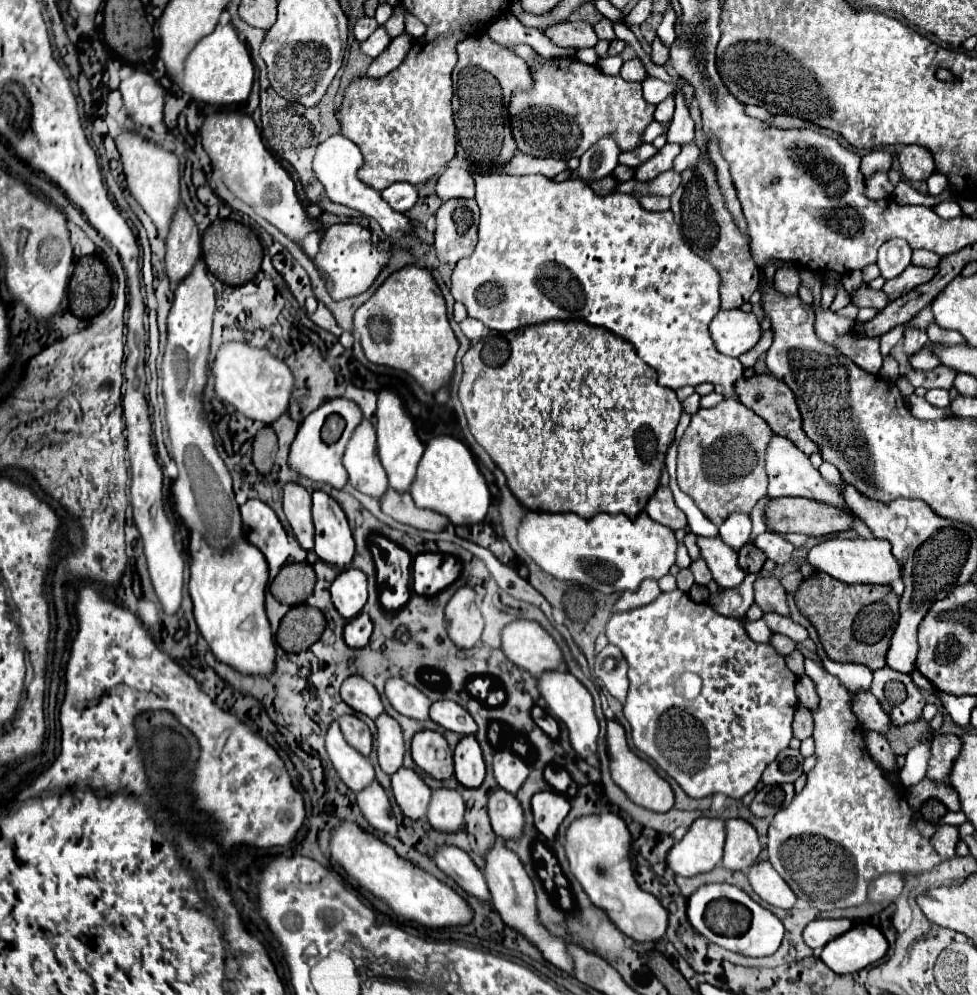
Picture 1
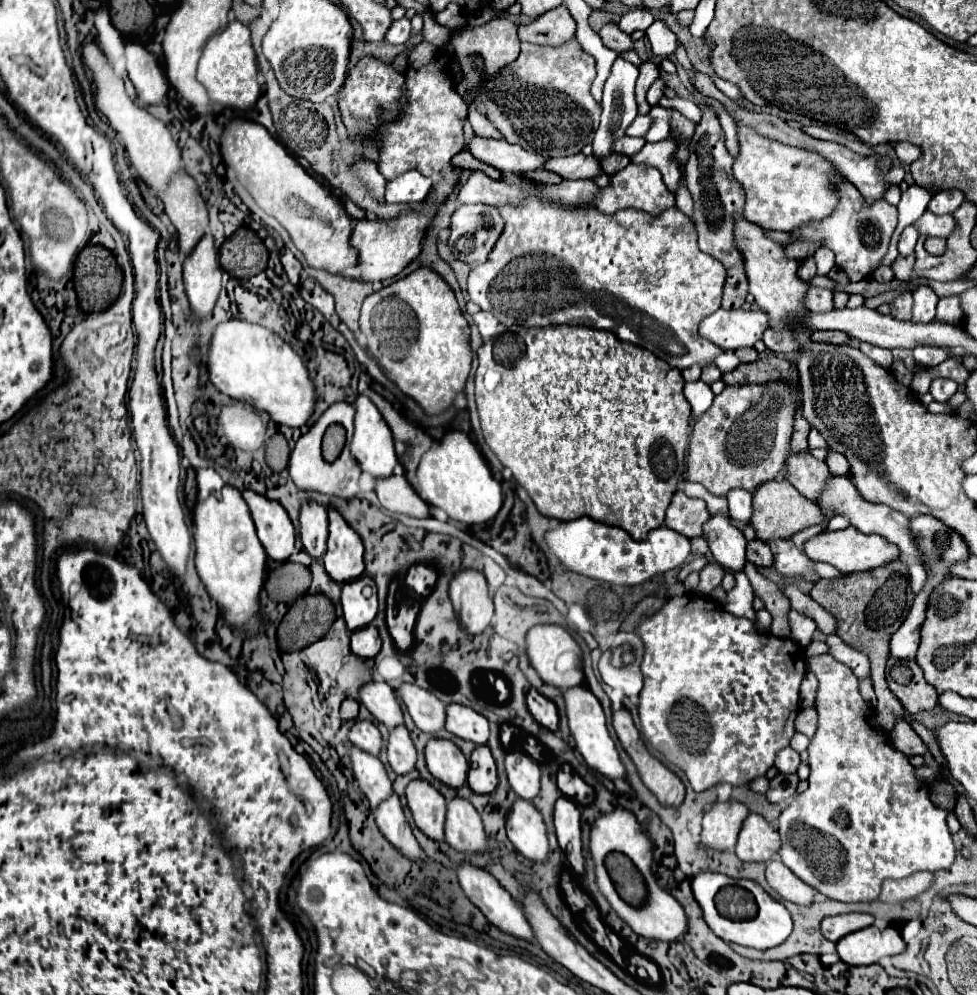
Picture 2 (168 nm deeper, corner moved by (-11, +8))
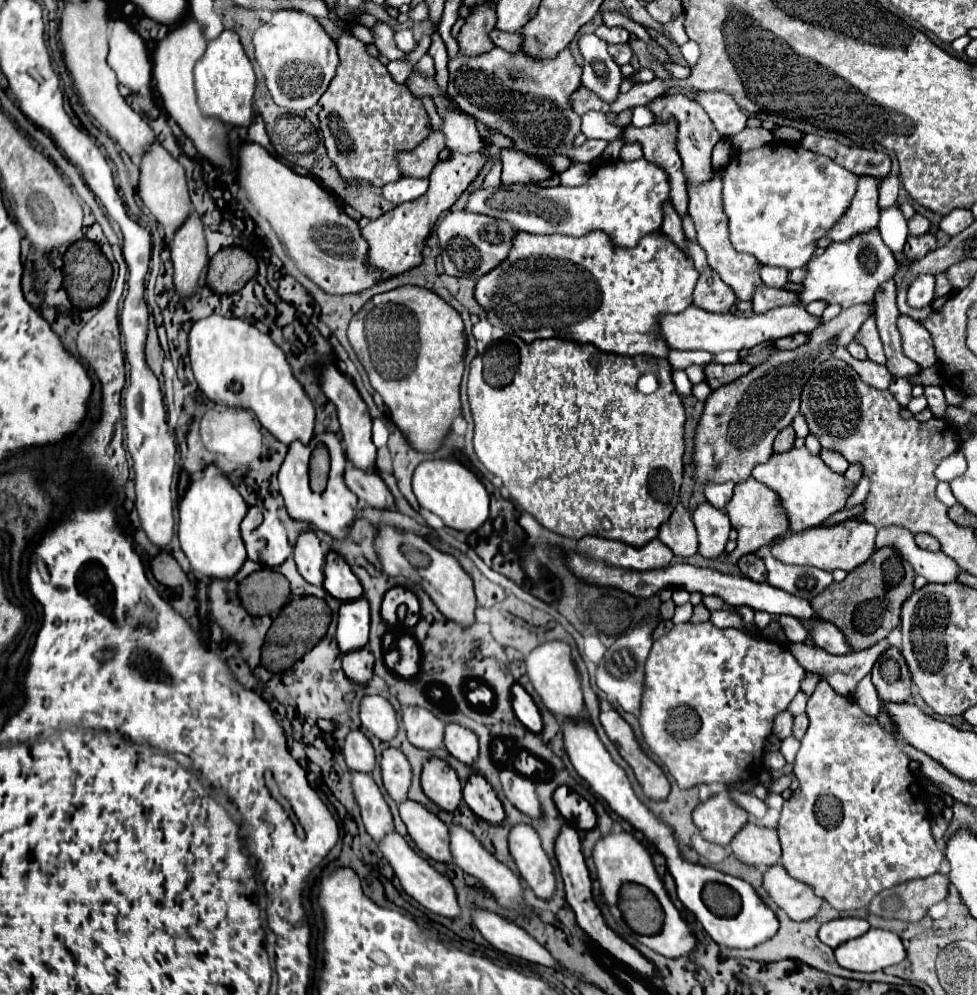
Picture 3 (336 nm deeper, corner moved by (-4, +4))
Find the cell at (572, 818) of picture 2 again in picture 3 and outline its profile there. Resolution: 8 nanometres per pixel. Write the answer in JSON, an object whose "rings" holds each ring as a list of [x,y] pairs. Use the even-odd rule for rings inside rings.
{"rings":[[[565,825],[563,831],[561,831],[561,835],[557,837],[555,853],[557,853],[557,861],[559,861],[559,867],[561,867],[563,881],[565,881],[567,903],[569,903],[571,909],[575,911],[577,923],[579,923],[579,927],[585,931],[585,935],[587,935],[589,939],[593,939],[605,953],[609,953],[613,959],[621,961],[623,965],[627,965],[631,971],[639,973],[641,977],[647,977],[647,979],[657,977],[655,965],[653,965],[649,959],[645,959],[633,945],[629,945],[621,935],[617,935],[613,929],[609,929],[609,925],[605,923],[605,919],[603,919],[603,915],[601,915],[601,911],[599,911],[599,907],[595,905],[593,895],[591,895],[591,879],[589,879],[589,871],[587,871],[583,853],[581,853],[581,839],[579,839],[579,833],[577,833],[571,825]]]}

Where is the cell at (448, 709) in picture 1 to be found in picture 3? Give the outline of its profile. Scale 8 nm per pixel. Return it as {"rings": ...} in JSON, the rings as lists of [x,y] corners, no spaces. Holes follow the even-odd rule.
{"rings":[[[457,723],[447,725],[445,747],[457,761],[461,761],[467,767],[471,767],[475,763],[477,753],[479,753],[479,743],[477,743],[475,733],[457,725]]]}

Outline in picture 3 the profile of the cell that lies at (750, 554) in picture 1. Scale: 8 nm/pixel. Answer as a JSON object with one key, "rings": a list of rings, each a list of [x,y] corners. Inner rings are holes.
{"rings":[[[753,553],[743,555],[743,557],[737,561],[737,567],[739,567],[741,573],[743,573],[747,579],[751,579],[751,581],[757,581],[757,583],[767,581],[767,569],[765,569],[763,561],[761,561],[757,555],[753,555]]]}

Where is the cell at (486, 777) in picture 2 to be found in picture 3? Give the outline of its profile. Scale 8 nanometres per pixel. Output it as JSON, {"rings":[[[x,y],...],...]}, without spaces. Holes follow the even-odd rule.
{"rings":[[[471,775],[471,779],[463,787],[463,799],[469,805],[469,809],[483,821],[501,825],[505,819],[505,811],[501,801],[497,799],[493,787],[481,777],[481,775]]]}

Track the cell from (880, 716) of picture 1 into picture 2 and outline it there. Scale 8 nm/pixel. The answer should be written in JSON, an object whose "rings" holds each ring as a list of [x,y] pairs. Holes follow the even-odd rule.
{"rings":[[[900,717],[896,719],[894,723],[894,729],[890,733],[890,739],[892,739],[892,745],[902,751],[904,755],[924,755],[926,753],[926,745],[924,741],[918,737],[918,733],[912,729],[910,721],[906,717]]]}

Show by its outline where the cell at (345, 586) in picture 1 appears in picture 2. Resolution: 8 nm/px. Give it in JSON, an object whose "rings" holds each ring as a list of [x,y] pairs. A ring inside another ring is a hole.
{"rings":[[[366,575],[362,577],[362,581],[350,581],[350,585],[342,585],[340,603],[342,603],[344,619],[350,631],[370,625],[378,611],[374,579]]]}

